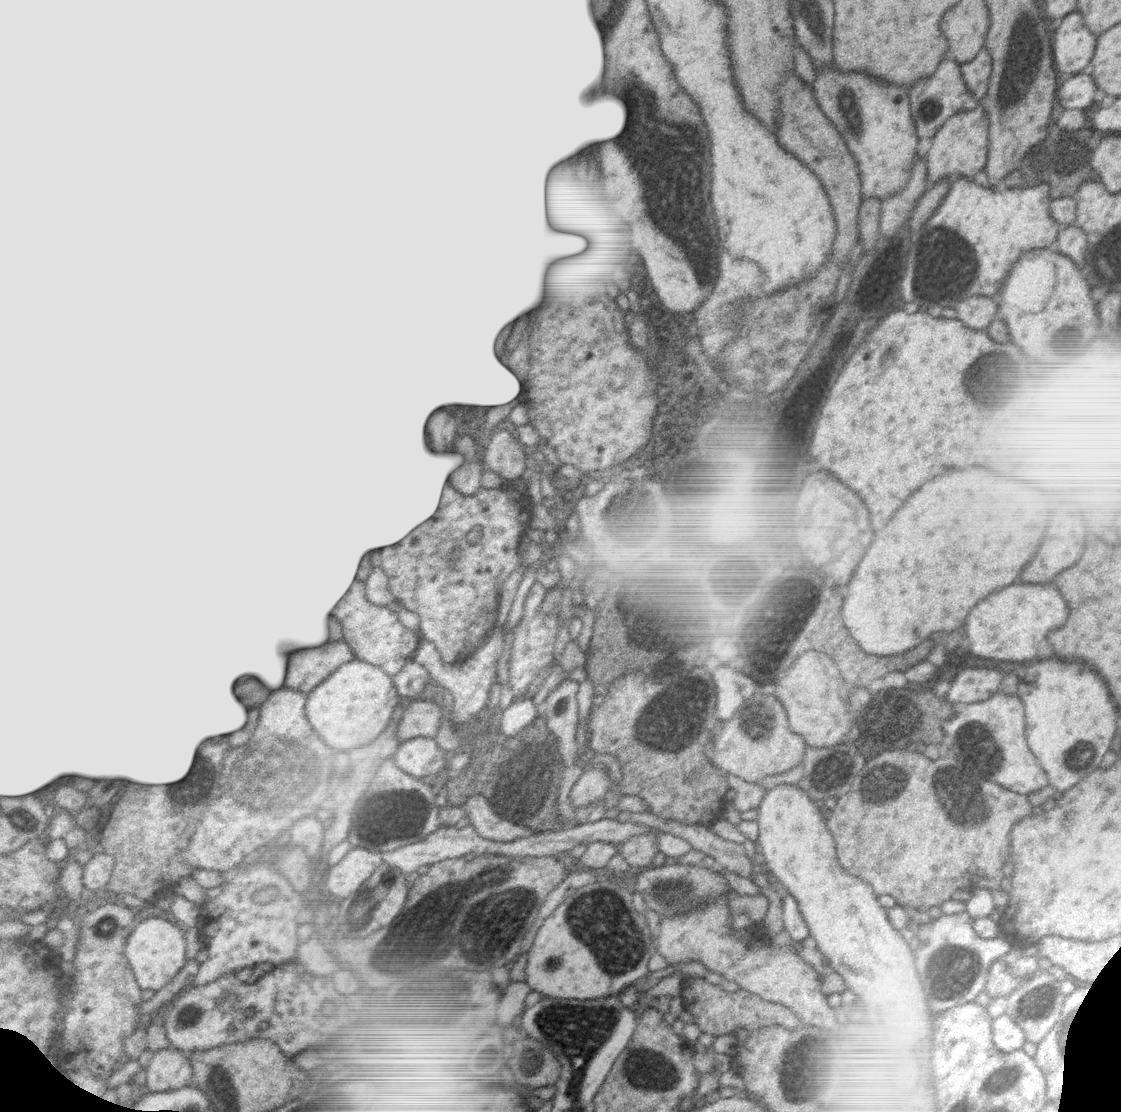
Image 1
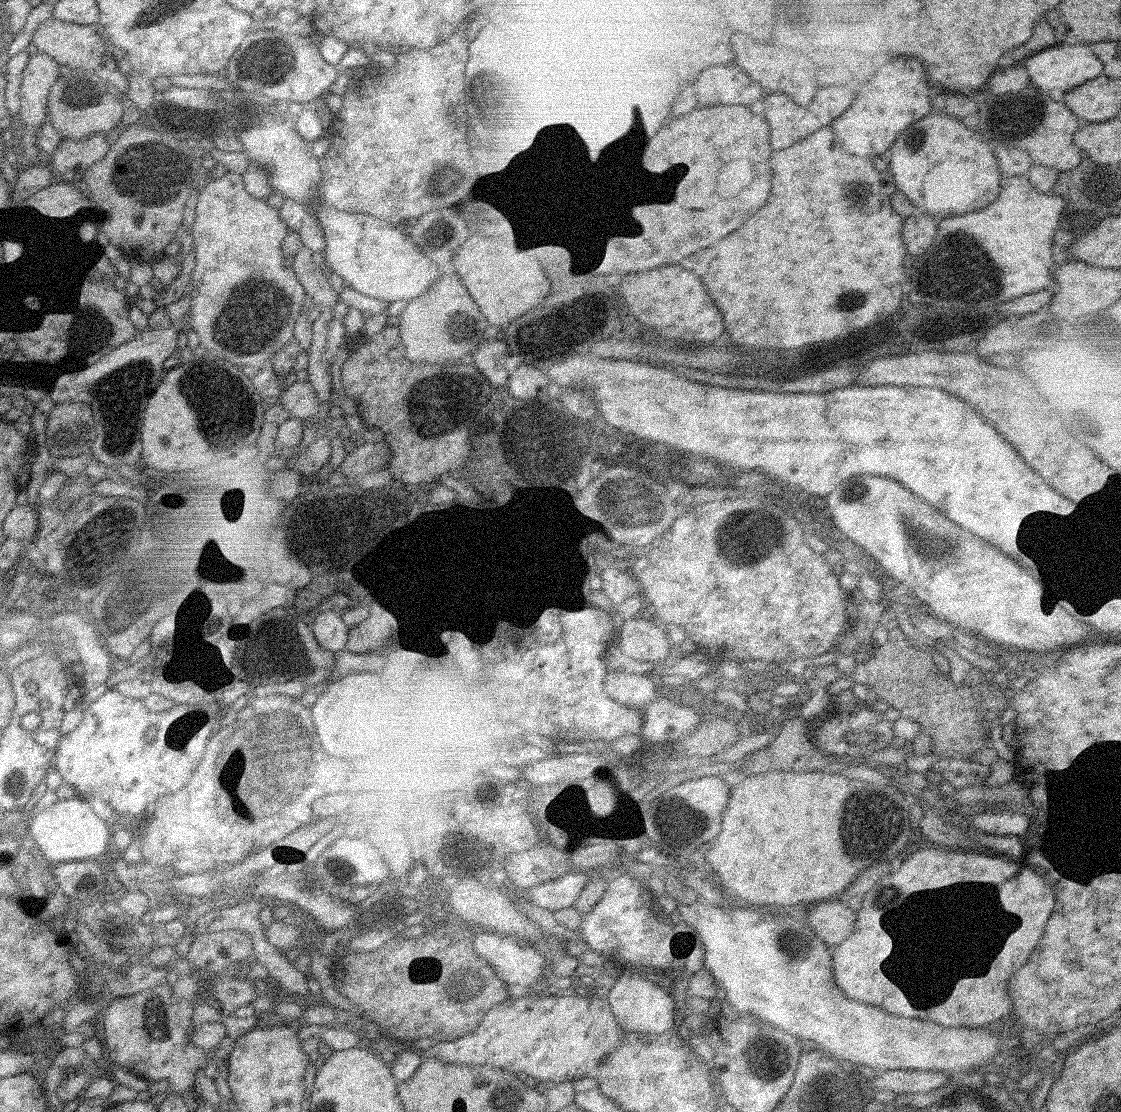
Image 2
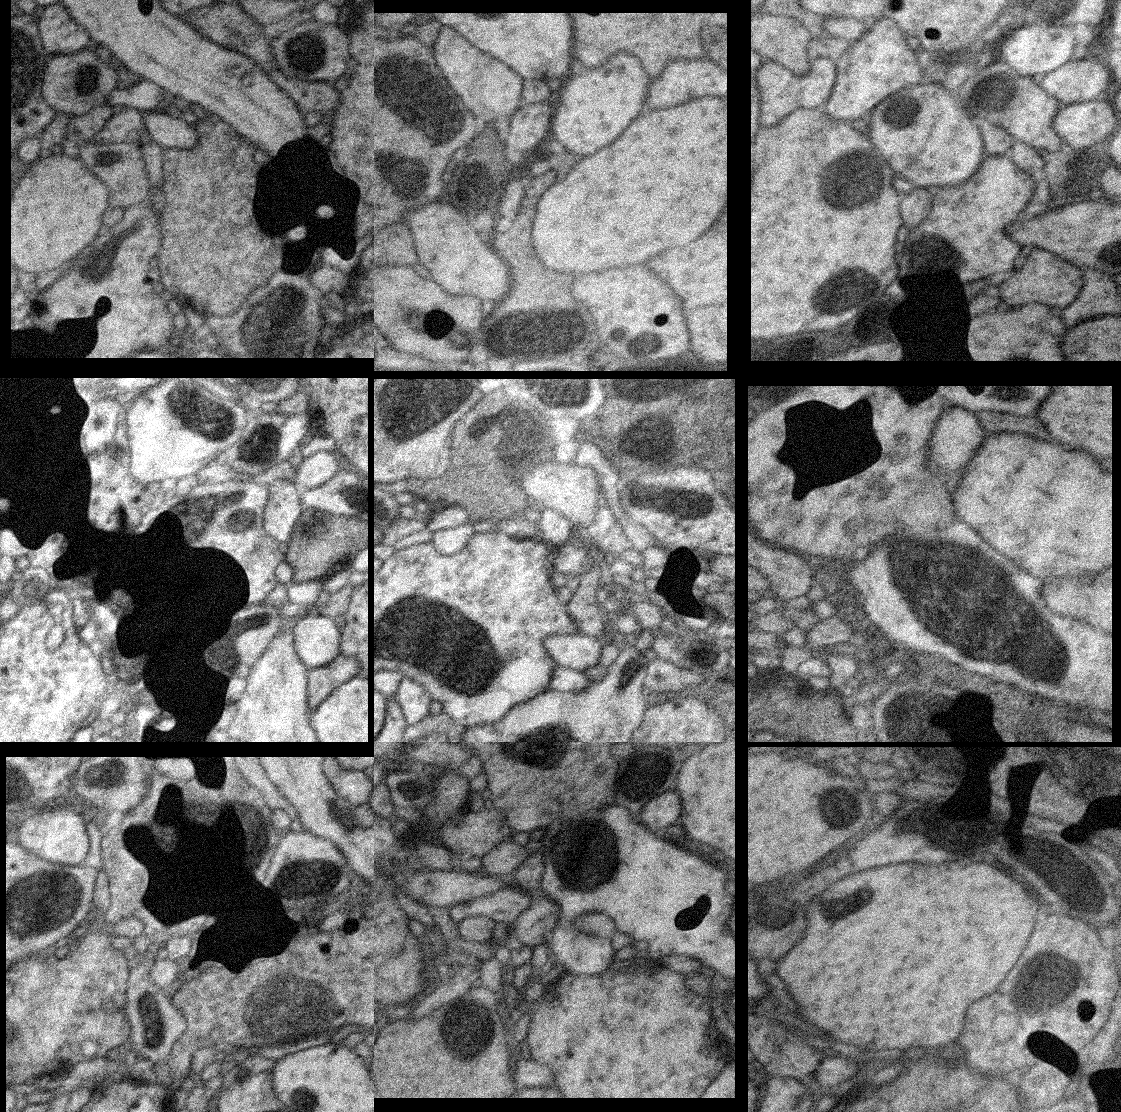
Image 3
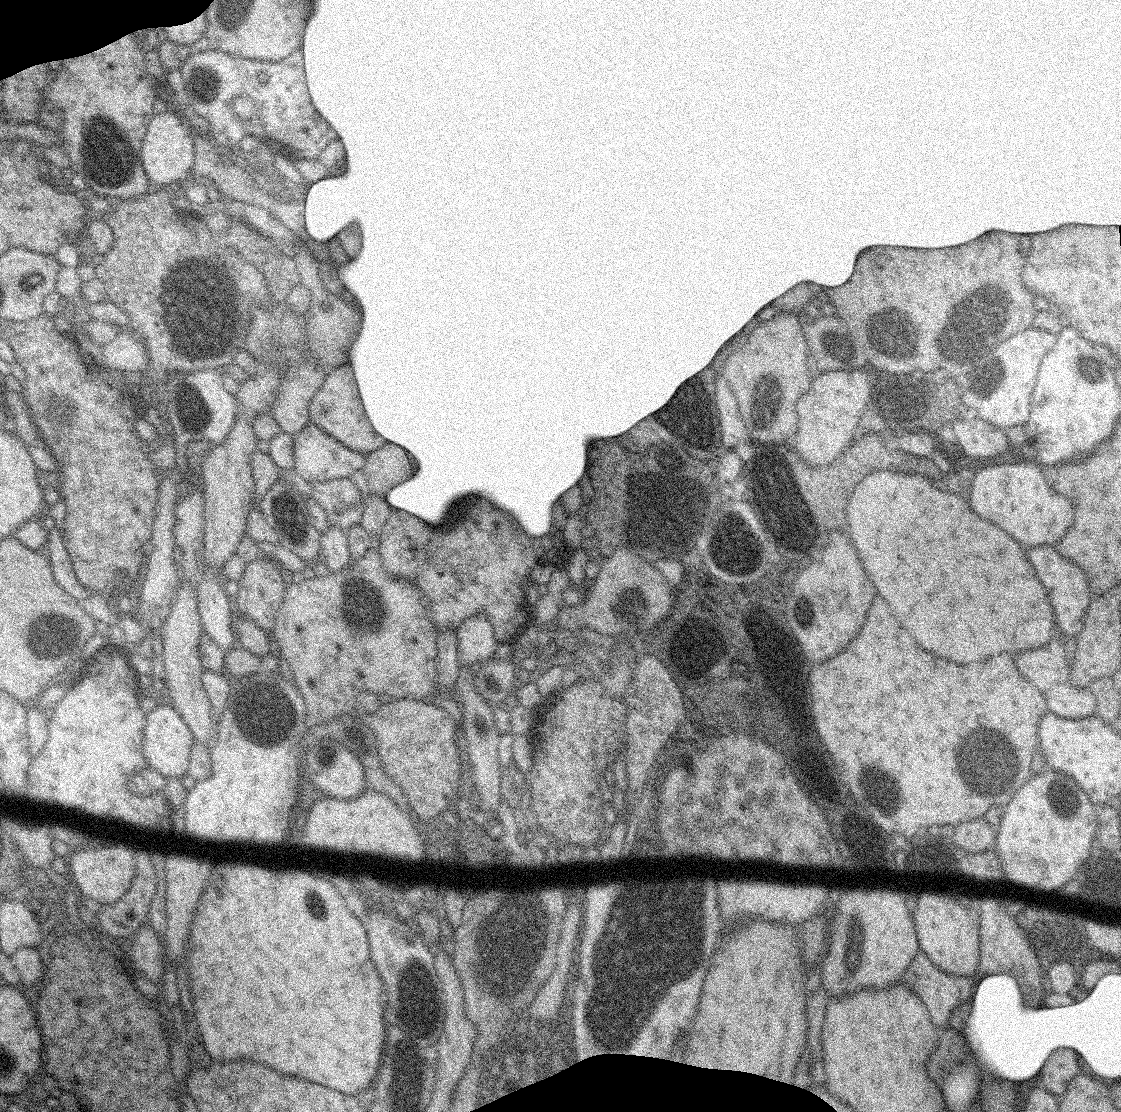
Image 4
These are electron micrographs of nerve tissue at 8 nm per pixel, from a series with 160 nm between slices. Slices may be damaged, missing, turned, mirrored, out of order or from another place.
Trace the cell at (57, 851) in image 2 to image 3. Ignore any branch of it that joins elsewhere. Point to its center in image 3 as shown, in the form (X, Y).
(60, 836)

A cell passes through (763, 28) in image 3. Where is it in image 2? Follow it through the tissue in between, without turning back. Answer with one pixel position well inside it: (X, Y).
(786, 72)

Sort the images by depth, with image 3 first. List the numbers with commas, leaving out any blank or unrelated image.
3, 4, 1, 2

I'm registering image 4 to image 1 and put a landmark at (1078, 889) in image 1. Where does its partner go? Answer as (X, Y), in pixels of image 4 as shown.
(1086, 237)

